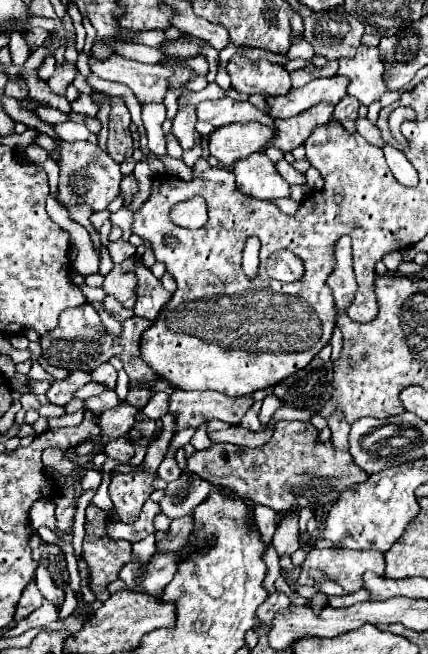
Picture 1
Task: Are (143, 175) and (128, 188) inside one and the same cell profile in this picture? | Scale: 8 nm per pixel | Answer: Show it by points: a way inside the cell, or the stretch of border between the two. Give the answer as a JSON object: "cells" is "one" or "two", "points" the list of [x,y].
{"cells":"two","points":[[128,207],[128,204],[130,204],[130,202],[132,201],[132,196],[138,191],[137,180],[135,175],[133,175]]}

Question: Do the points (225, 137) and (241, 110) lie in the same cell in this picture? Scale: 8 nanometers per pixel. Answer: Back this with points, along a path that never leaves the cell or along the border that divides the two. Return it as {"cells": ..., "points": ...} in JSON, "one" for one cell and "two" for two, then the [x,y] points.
{"cells":"two","points":[[217,129],[221,127],[228,127],[228,124],[249,124],[257,122],[269,126],[272,130],[276,130]]}

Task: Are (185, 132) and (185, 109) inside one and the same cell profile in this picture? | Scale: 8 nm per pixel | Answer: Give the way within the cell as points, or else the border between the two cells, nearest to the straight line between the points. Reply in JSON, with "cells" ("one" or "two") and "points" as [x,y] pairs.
{"cells":"one","points":[[180,121]]}

